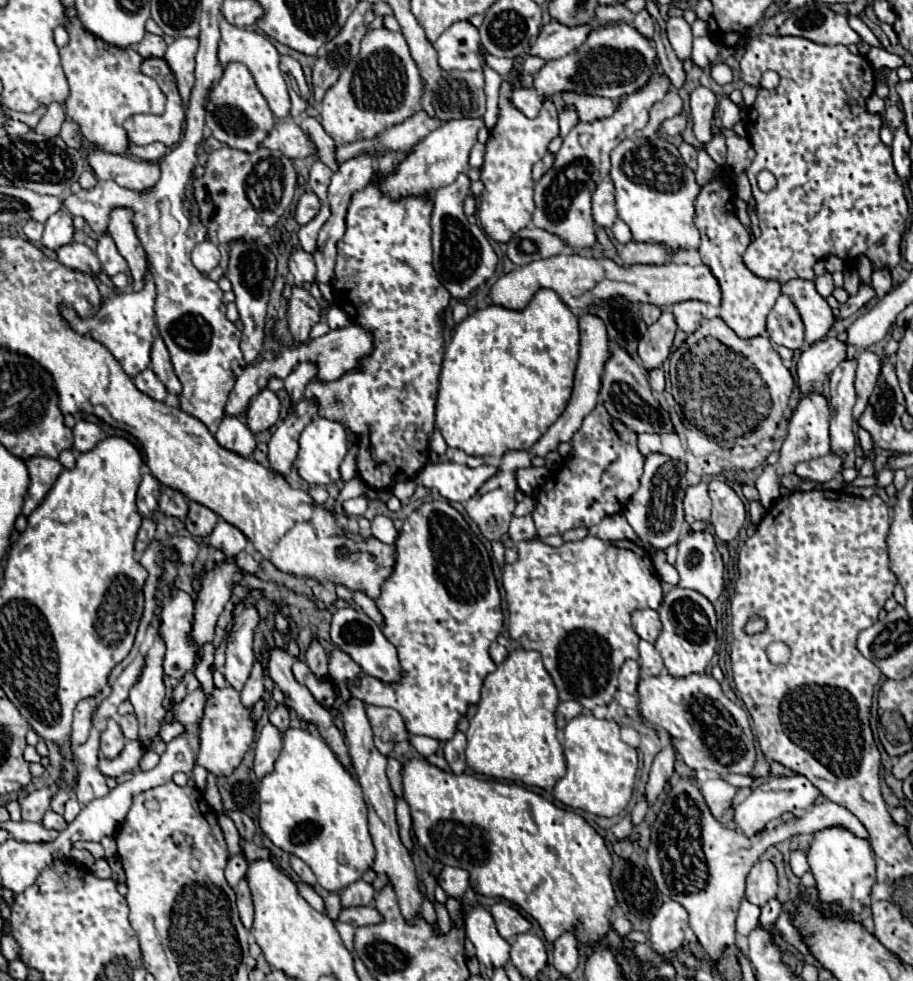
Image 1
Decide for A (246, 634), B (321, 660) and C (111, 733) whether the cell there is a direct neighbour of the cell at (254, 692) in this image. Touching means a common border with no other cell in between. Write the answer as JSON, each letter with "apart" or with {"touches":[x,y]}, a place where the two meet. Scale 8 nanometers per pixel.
{"A":{"touches":[248,676]},"B":"apart","C":"apart"}

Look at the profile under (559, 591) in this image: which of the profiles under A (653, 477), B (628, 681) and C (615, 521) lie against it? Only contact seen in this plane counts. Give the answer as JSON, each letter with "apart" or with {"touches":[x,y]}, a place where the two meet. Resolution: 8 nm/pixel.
{"A":{"touches":[647,551]},"B":{"touches":[619,671]},"C":{"touches":[611,540]}}

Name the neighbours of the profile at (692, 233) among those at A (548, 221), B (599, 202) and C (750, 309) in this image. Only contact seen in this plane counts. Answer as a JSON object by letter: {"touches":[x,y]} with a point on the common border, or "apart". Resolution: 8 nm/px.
{"A":{"touches":[614,148]},"B":{"touches":[614,196]},"C":{"touches":[695,218]}}

